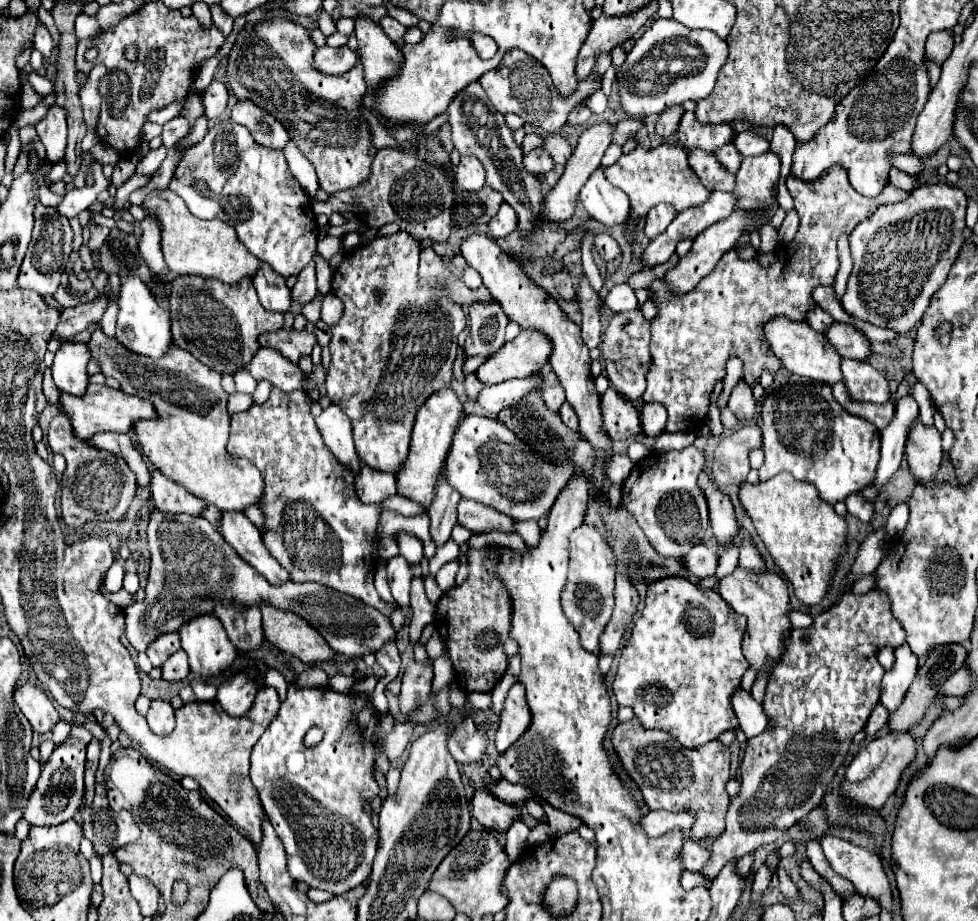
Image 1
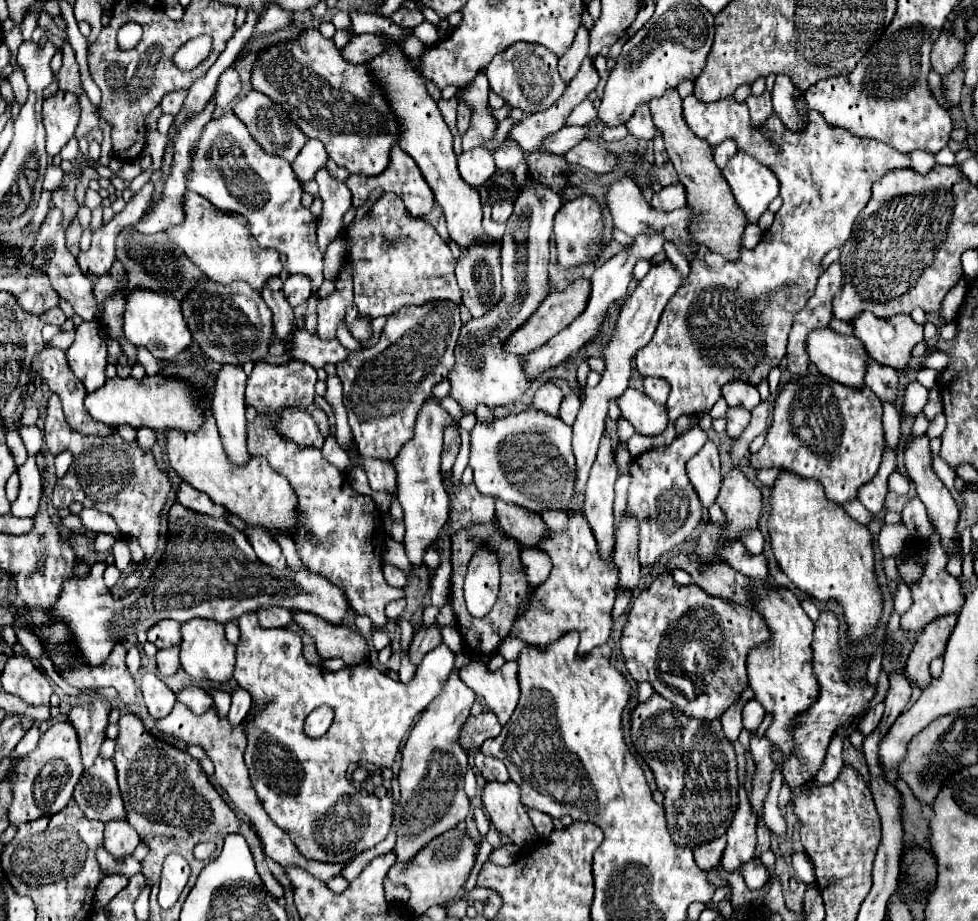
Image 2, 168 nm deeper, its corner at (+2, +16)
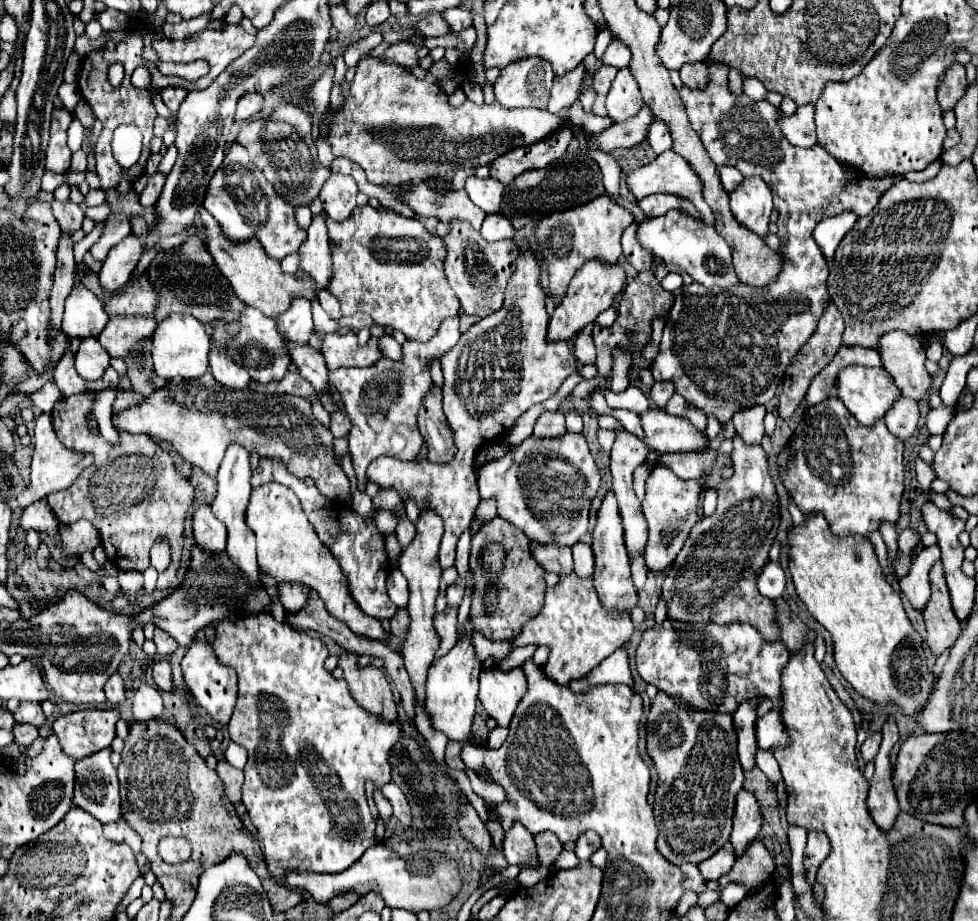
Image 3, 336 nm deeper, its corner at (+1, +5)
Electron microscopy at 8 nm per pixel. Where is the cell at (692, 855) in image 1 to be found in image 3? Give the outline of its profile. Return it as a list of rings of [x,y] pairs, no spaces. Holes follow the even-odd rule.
[[[726,843],[724,847],[720,847],[720,851],[716,851],[712,857],[700,863],[698,869],[706,881],[718,881],[722,875],[730,873],[734,861],[736,861],[736,853],[732,851],[732,843]]]

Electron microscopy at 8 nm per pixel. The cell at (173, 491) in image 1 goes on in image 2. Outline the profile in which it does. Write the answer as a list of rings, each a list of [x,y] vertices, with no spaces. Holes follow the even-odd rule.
[[[181,484],[177,488],[177,494],[175,494],[177,502],[195,510],[195,512],[203,512],[203,514],[209,514],[209,516],[219,516],[219,518],[225,518],[225,508],[215,504],[209,496],[203,496],[203,492],[191,488],[191,484]]]

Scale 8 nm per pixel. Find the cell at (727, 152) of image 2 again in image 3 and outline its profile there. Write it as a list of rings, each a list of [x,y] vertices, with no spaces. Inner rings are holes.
[[[720,167],[718,169],[718,173],[720,173],[720,179],[722,179],[722,185],[724,185],[724,189],[728,191],[728,193],[732,193],[742,181],[744,181],[744,177],[742,177],[742,173],[740,171],[736,171],[734,167]]]

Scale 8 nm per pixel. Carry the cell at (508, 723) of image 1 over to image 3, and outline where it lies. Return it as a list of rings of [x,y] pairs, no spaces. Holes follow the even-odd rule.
[[[494,667],[494,669],[486,669],[480,673],[478,699],[484,705],[484,709],[488,711],[488,715],[498,721],[500,727],[508,727],[520,699],[524,697],[524,691],[526,691],[526,679],[524,679],[524,671],[520,667],[510,669],[510,671],[500,671],[498,667]]]

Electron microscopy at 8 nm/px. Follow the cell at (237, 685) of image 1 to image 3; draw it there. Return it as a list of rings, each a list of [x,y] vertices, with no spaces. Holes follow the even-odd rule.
[[[228,743],[228,747],[226,747],[226,761],[230,763],[230,765],[234,765],[234,767],[238,767],[238,769],[244,769],[244,765],[246,765],[246,751],[244,751],[244,747],[238,747],[236,743]]]

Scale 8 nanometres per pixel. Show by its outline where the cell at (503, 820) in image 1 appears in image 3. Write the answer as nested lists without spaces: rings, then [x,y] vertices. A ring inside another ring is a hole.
[[[514,823],[504,839],[504,855],[510,865],[532,865],[538,859],[534,835],[520,827],[520,823]]]

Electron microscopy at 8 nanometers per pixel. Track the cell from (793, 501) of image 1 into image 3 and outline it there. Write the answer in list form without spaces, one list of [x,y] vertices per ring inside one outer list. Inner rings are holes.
[[[820,513],[806,517],[802,527],[790,531],[790,573],[796,585],[800,599],[804,601],[810,615],[832,635],[834,641],[834,659],[838,671],[870,703],[882,707],[892,703],[902,709],[904,715],[920,713],[930,695],[936,675],[928,669],[924,639],[914,631],[900,597],[886,583],[882,569],[878,565],[872,543],[862,535],[836,537],[828,531],[828,523]]]

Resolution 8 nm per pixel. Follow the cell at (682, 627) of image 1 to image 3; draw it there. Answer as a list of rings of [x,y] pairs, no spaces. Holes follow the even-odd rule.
[[[664,621],[662,627],[654,627],[642,633],[642,641],[636,651],[636,669],[646,683],[656,685],[670,697],[686,701],[700,711],[734,713],[742,701],[764,695],[780,699],[780,675],[790,659],[784,643],[768,643],[748,623],[732,623],[718,627],[714,623],[682,623]]]

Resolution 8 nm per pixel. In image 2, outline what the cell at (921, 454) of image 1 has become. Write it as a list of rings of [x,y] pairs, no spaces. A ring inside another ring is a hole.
[[[927,434],[909,438],[909,442],[905,446],[905,468],[907,468],[909,480],[915,482],[919,500],[927,506],[927,514],[929,514],[931,522],[935,524],[943,546],[947,548],[949,554],[955,554],[957,550],[961,550],[961,542],[959,542],[957,532],[955,532],[955,524],[957,524],[957,518],[959,518],[959,508],[957,508],[951,492],[943,486],[943,482],[933,472],[933,458],[931,458],[931,448],[929,448],[929,436]]]

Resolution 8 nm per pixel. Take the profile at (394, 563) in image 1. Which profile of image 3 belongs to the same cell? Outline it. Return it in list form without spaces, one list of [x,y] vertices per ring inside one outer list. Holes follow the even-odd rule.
[[[392,569],[386,583],[388,583],[388,597],[390,597],[390,601],[398,609],[404,609],[408,605],[408,583],[406,583],[404,575],[400,573],[400,569]]]

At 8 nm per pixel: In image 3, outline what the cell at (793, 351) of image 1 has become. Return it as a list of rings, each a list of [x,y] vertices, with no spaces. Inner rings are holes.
[[[860,365],[846,367],[838,373],[836,381],[838,381],[838,397],[844,401],[848,411],[858,419],[858,423],[866,427],[872,427],[878,419],[882,419],[892,407],[892,403],[896,403],[896,399],[902,395],[896,383],[892,383],[888,371],[884,371],[884,367],[860,367]]]

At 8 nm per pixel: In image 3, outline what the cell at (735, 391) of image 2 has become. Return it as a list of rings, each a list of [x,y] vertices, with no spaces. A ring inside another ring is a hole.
[[[762,405],[738,411],[734,415],[732,423],[734,423],[736,435],[742,437],[742,441],[746,445],[754,445],[754,443],[762,441],[762,437],[764,437],[764,415],[766,415],[766,409]]]

